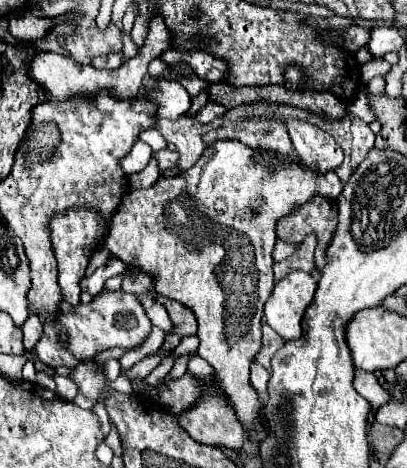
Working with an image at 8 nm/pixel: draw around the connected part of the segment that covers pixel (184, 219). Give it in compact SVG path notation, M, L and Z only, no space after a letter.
M216 142L204 150L202 158L188 172L174 178L160 176L148 190L130 190L114 212L112 228L104 240L106 248L124 264L150 274L158 294L194 310L200 338L198 354L216 368L218 384L222 384L222 390L230 396L230 404L238 408L238 418L248 430L252 430L252 422L258 418L262 408L256 390L248 384L248 374L250 362L260 350L264 304L274 288L270 252L276 244L276 220L308 202L314 194L336 200L342 192L342 182L336 172L328 172L324 176L304 168L302 164L284 164L276 172L270 172L264 166L270 160L274 160L274 154L270 152L250 150L236 142Z

